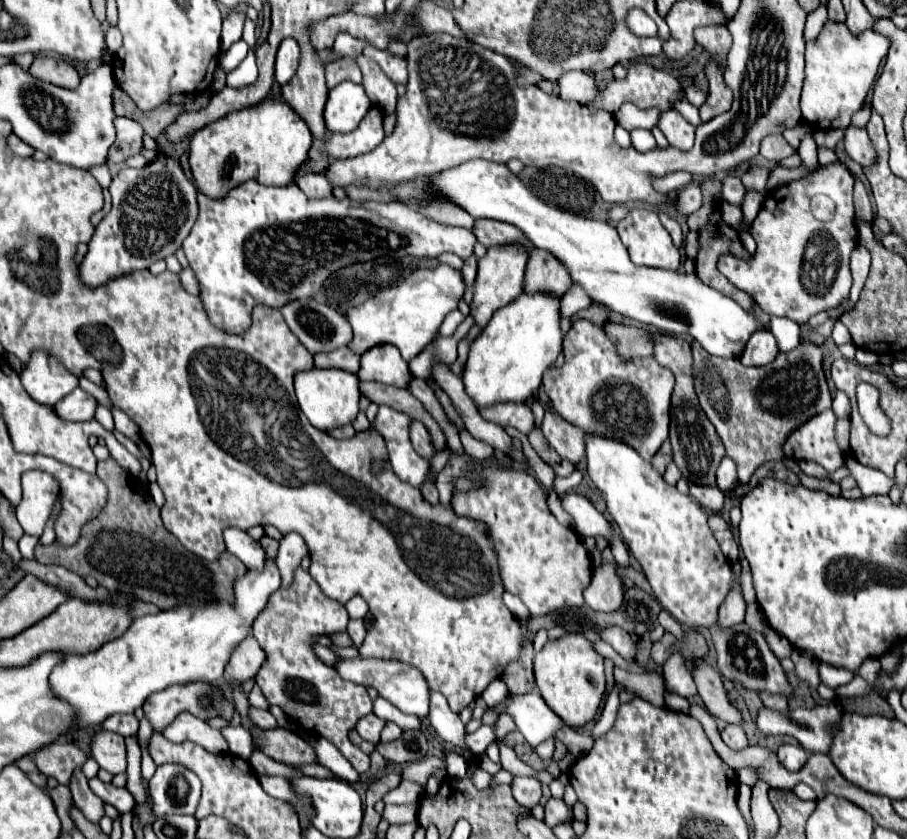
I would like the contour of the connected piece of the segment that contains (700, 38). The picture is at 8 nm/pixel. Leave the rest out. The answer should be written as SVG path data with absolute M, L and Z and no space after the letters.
M708 25L698 27L694 31L696 43L700 43L710 55L716 55L722 61L722 67L726 67L726 55L732 45L732 37L724 25Z

